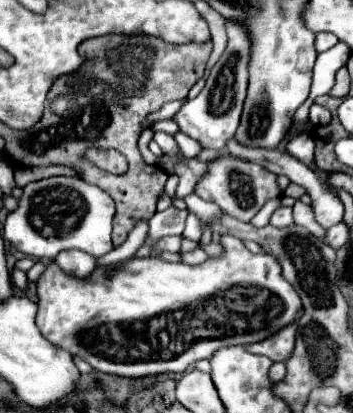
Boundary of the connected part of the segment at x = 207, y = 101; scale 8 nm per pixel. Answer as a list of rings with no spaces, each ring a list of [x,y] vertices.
[[[227,19],[227,49],[221,55],[221,61],[215,63],[207,77],[207,85],[203,91],[193,99],[187,101],[181,111],[173,117],[181,129],[181,133],[189,135],[201,147],[211,149],[223,149],[227,141],[233,137],[233,131],[237,129],[243,101],[247,97],[247,85],[249,85],[249,59],[251,59],[251,35],[245,25],[235,23],[233,19]]]

